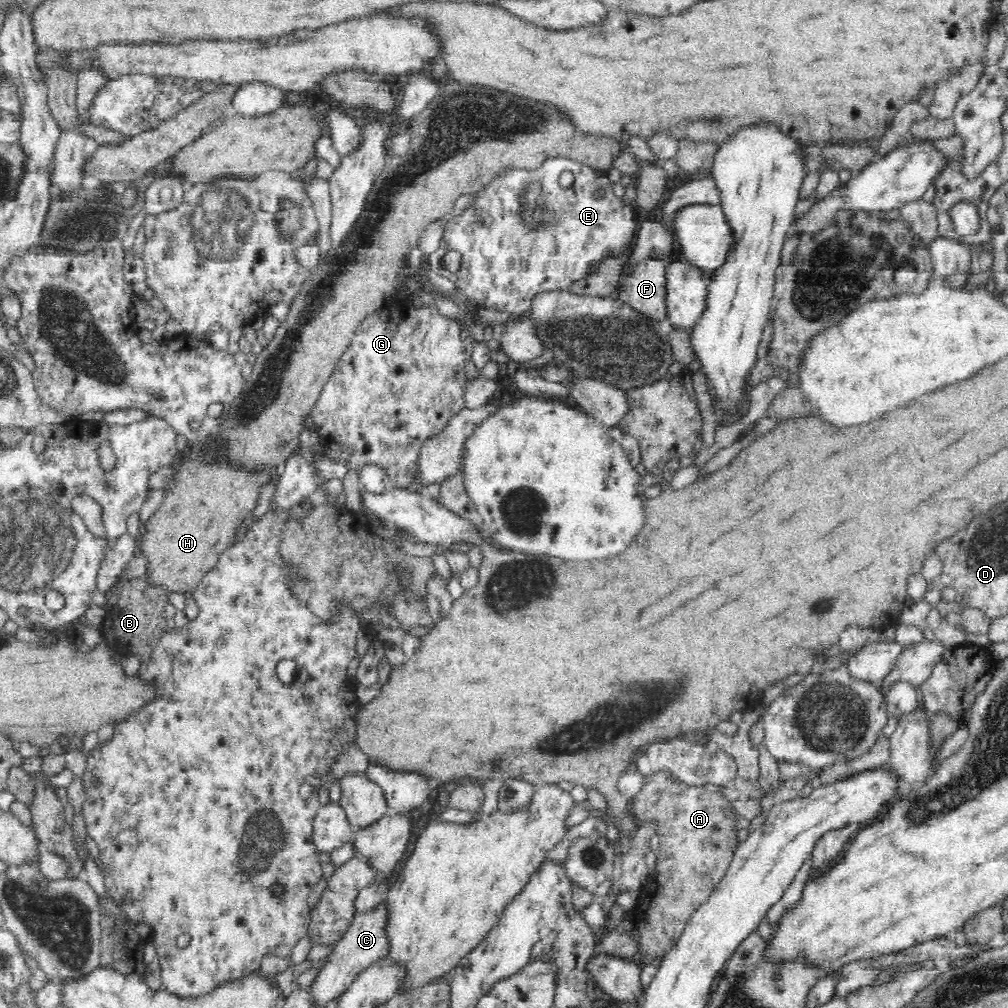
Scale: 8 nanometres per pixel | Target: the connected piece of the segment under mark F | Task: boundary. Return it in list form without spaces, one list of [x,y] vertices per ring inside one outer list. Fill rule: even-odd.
[[[664,259],[631,263],[627,278],[615,295],[638,312],[656,321],[667,320],[667,267]]]

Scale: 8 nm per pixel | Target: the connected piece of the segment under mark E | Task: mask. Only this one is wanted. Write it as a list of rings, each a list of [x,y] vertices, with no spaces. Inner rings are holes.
[[[570,157],[546,158],[541,166],[534,171],[528,171],[526,168],[514,168],[513,166],[506,167],[484,188],[474,193],[474,200],[472,200],[472,204],[466,210],[462,210],[458,216],[452,216],[449,221],[444,221],[440,246],[438,246],[434,253],[428,256],[428,270],[432,270],[432,272],[447,278],[455,285],[456,290],[464,293],[464,296],[468,297],[468,299],[476,301],[480,307],[496,308],[496,310],[502,311],[506,316],[513,313],[527,315],[531,306],[534,305],[534,300],[538,299],[538,296],[546,292],[555,292],[555,290],[567,291],[570,284],[581,279],[587,279],[590,274],[590,264],[594,260],[602,260],[602,258],[606,259],[609,257],[617,258],[627,251],[636,230],[638,222],[637,211],[634,206],[622,203],[622,200],[614,194],[612,186],[614,186],[614,183],[608,179],[605,173],[599,169],[590,168],[590,165],[582,164],[581,161],[575,161]],[[564,170],[570,170],[572,176],[574,176],[574,182],[569,188],[563,188],[559,184],[559,174]],[[450,252],[460,252],[460,268],[456,272],[450,272],[446,268],[446,256]]]

